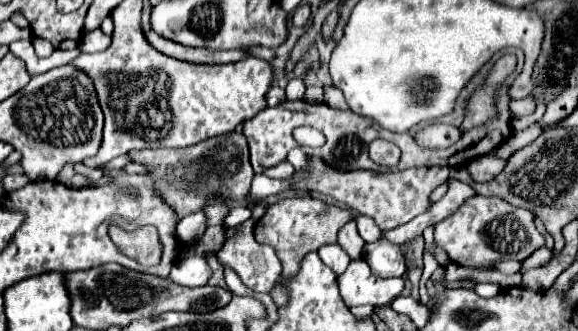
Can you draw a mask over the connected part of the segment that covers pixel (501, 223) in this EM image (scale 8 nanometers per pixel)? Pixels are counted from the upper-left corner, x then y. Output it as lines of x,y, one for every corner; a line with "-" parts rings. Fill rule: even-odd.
475,195
457,209
451,217
435,225
435,241
443,247
449,259
471,269
493,269
497,261
525,261
531,253
545,245
543,235
533,225
533,213
513,207
497,197

